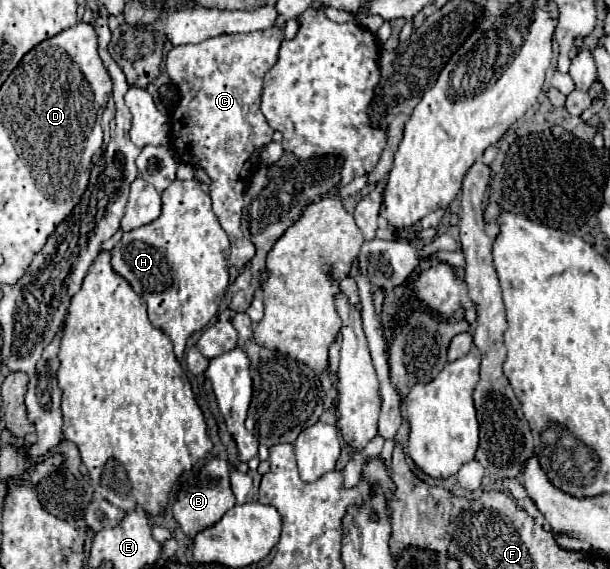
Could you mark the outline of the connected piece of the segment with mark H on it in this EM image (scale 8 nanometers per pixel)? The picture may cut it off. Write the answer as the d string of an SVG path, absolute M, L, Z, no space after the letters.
M175 179L175 183L171 183L171 187L167 187L161 193L161 201L163 201L163 211L153 223L143 225L135 231L123 233L121 241L111 249L111 255L113 255L111 265L119 275L123 275L131 283L133 291L147 301L151 323L155 327L163 329L171 337L175 355L181 361L187 339L195 331L201 331L211 321L211 317L217 313L219 301L223 299L223 295L227 291L227 285L229 285L229 263L227 263L229 239L211 209L209 193L205 193L199 187L197 179L191 179L191 181Z

